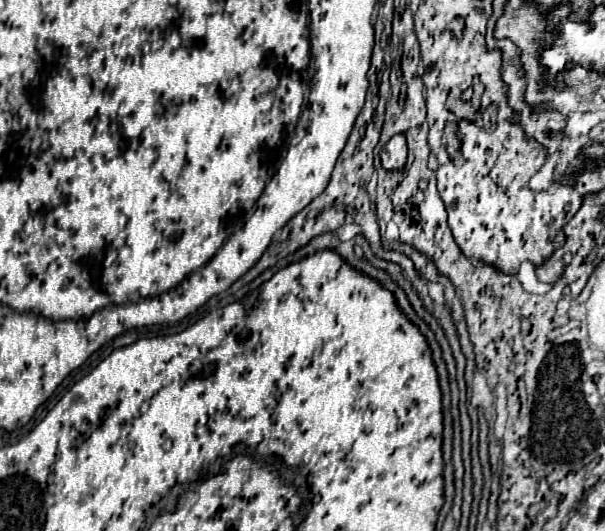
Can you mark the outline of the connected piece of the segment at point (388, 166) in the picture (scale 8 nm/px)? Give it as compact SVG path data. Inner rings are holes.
M395 134L383 148L381 148L381 164L385 170L401 170L407 160L407 144L403 134Z

